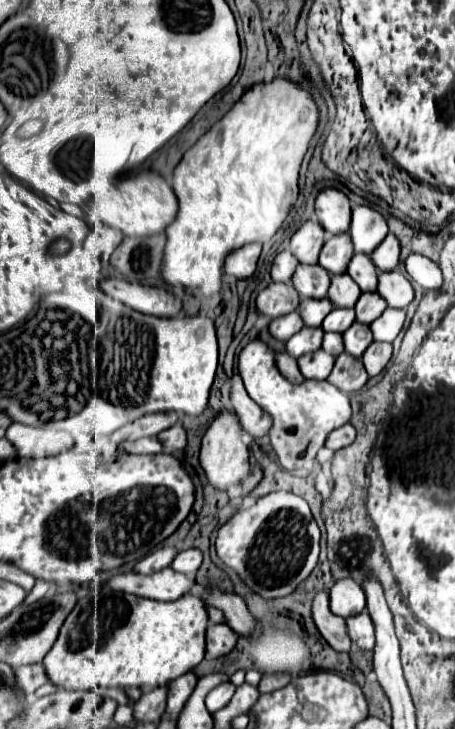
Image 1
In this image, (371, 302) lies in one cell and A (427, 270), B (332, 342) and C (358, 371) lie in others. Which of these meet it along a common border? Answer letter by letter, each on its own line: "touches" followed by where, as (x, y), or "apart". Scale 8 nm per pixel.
A: apart
B: apart
C: apart

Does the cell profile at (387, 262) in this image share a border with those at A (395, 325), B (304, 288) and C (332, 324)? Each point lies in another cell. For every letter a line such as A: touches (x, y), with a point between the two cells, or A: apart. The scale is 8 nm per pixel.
A: apart
B: apart
C: apart

